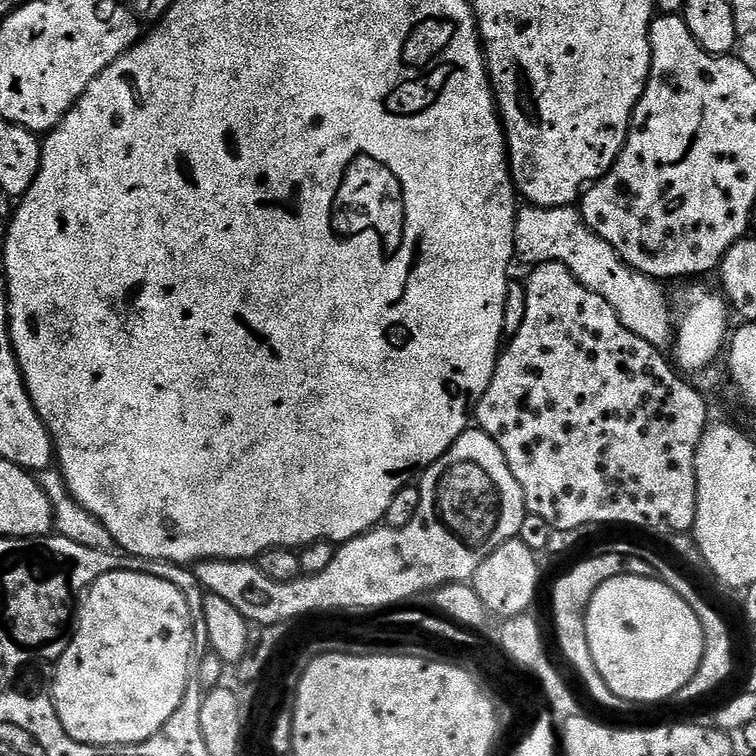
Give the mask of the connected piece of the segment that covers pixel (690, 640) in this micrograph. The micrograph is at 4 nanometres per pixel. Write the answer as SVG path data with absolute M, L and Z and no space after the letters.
M625 574L598 586L584 625L594 666L622 702L671 701L702 662L704 635L694 610L659 578Z

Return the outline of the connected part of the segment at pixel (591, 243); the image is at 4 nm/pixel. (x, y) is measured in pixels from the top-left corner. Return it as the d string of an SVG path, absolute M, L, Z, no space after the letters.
M521 207L514 222L514 250L515 259L527 266L555 262L569 268L586 290L610 302L626 330L638 334L655 348L664 350L667 344L669 347L673 343L674 312L670 307L670 296L664 293L665 285L630 267L610 242L588 228L588 223L575 207Z

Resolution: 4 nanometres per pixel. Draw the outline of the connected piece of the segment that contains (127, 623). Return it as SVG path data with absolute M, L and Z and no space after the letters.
M107 572L81 597L71 641L52 672L52 698L63 729L75 741L96 747L148 741L181 705L192 674L192 650L190 608L176 586L154 575Z

